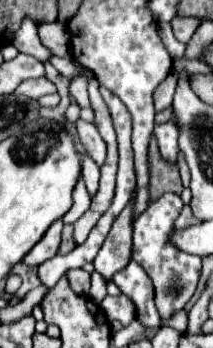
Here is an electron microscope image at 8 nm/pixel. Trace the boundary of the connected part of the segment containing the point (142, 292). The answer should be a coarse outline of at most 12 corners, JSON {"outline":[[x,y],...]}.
{"outline":[[130,261],[112,281],[136,305],[138,319],[160,325],[150,275]]}

